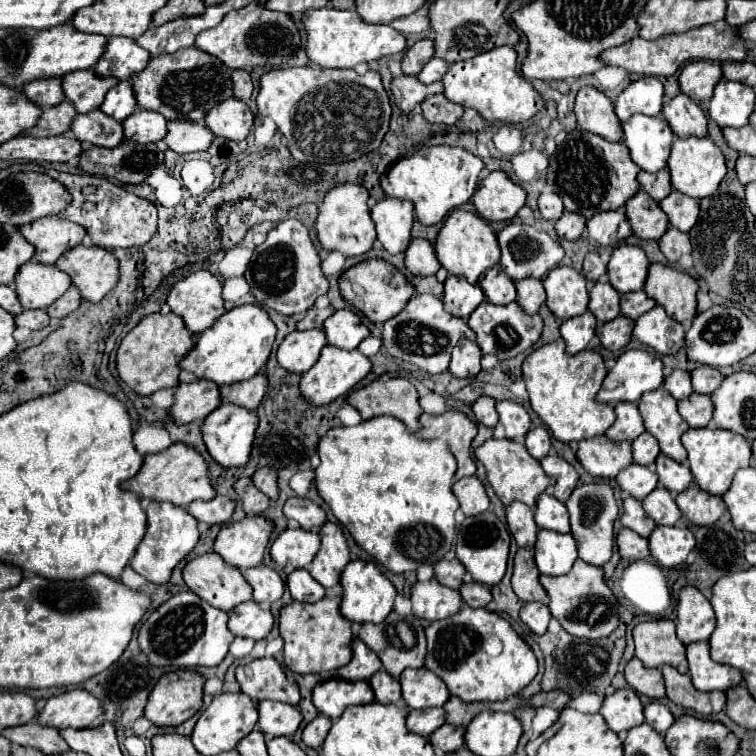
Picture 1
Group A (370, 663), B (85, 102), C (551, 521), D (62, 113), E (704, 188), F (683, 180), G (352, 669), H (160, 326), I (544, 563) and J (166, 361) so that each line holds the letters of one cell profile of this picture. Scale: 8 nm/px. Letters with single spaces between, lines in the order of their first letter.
A G
B
C
D
E F
H J
I

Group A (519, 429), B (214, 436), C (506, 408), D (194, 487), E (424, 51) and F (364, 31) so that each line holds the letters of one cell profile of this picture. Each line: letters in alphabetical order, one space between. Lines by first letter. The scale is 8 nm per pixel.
A C
B
D
E
F

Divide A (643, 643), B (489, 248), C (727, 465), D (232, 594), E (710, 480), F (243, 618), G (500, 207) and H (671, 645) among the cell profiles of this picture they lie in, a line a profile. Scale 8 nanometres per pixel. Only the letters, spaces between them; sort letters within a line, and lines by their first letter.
A H
B
C E
D
F
G

